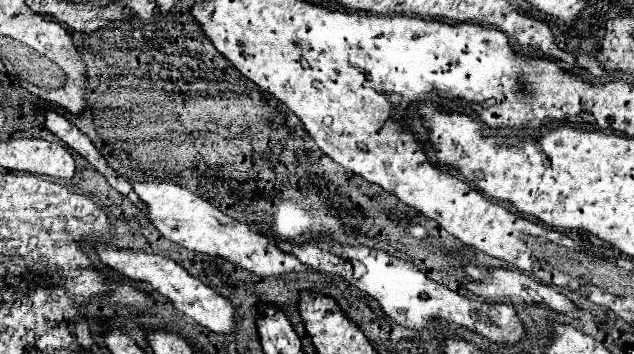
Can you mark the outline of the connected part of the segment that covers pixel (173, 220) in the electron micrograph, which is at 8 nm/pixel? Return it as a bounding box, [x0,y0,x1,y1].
[130,182,298,278]

